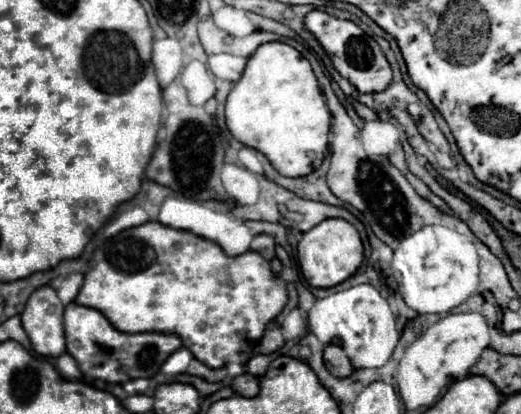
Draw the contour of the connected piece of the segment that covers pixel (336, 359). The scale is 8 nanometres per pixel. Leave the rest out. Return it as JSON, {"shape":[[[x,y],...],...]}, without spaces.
{"shape":[[[329,344],[325,348],[325,366],[333,376],[339,376],[339,378],[347,378],[353,372],[353,366],[347,354],[343,352],[341,346],[335,346],[335,344]]]}

